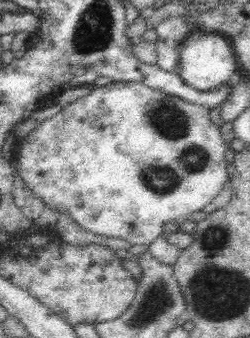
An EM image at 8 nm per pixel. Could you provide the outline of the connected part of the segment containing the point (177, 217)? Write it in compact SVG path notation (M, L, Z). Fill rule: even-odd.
M110 82L103 86L96 86L88 95L84 95L63 107L63 109L50 118L40 122L38 126L30 131L25 137L16 137L17 143L16 160L17 175L23 179L25 187L29 187L36 196L44 202L44 206L57 209L58 213L69 213L76 223L85 229L102 235L102 237L114 237L128 241L130 245L150 245L157 237L164 233L164 225L176 221L186 223L186 218L194 211L204 209L224 187L226 183L226 150L228 144L220 136L220 128L214 125L210 119L209 109L189 101L184 101L176 96L164 95L138 82Z

